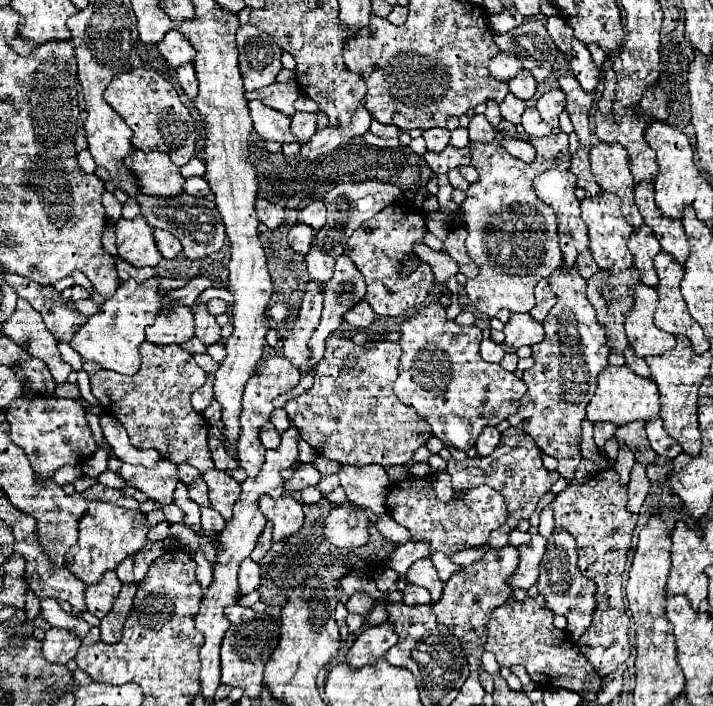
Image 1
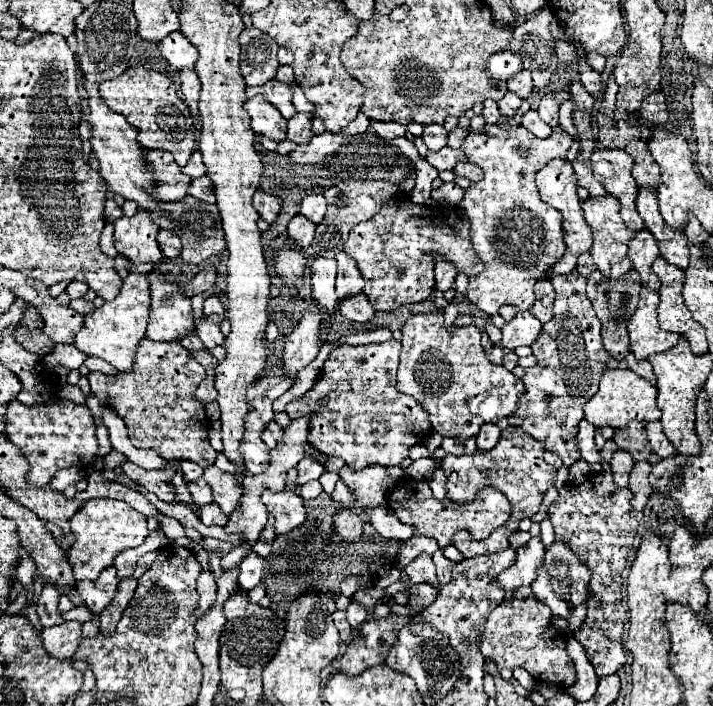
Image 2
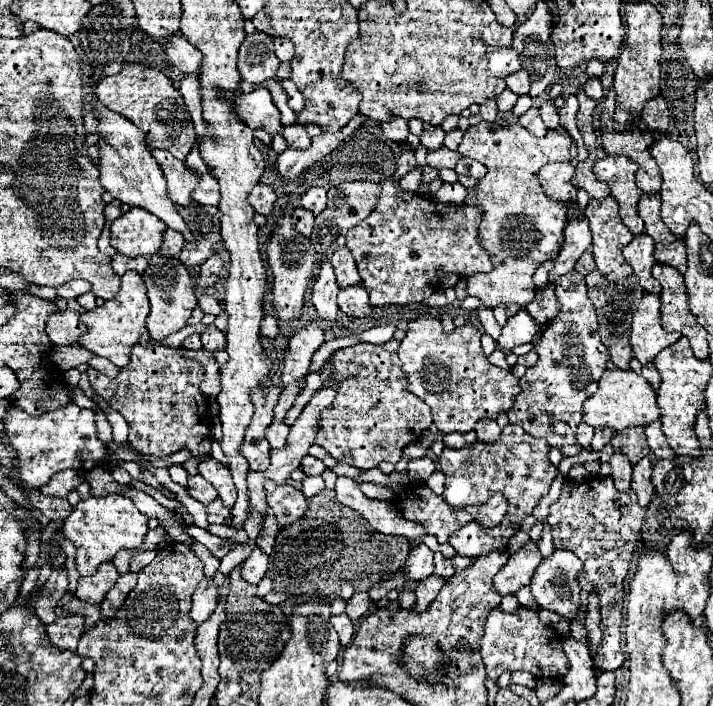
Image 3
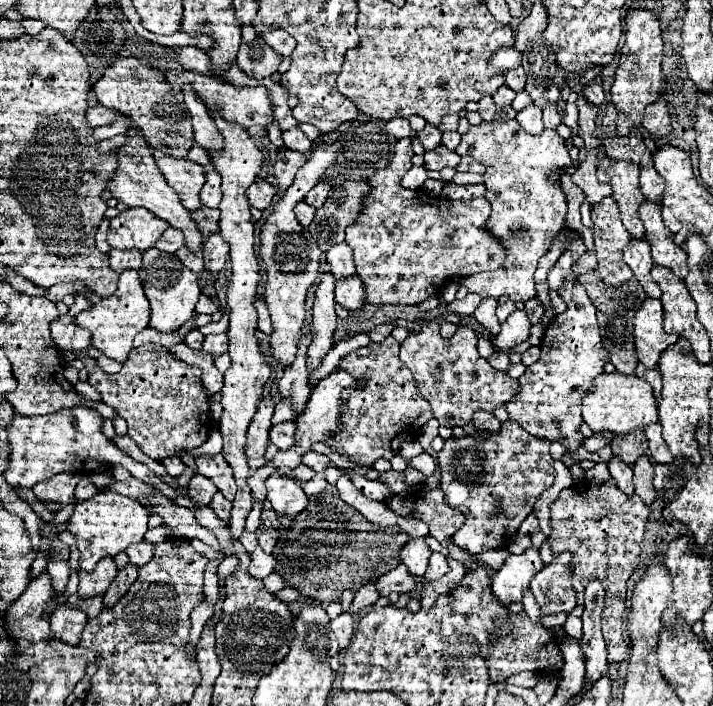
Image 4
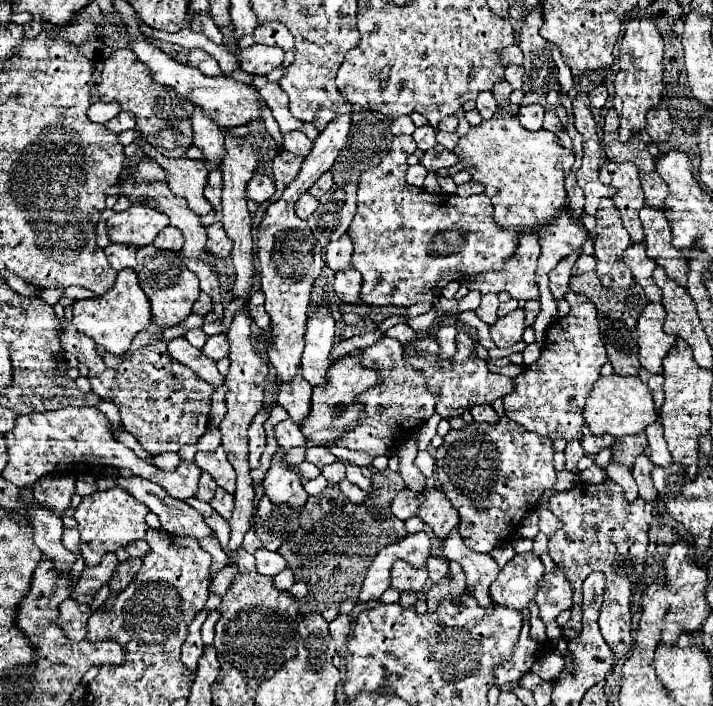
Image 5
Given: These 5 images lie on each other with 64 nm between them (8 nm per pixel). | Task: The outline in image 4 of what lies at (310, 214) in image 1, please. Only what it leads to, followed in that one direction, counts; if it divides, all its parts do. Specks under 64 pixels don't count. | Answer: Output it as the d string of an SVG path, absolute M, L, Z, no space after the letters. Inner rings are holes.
M320 182L316 184L304 198L306 204L314 206L314 208L320 208L324 202L326 202L326 196L328 196L328 190L330 190L330 184L328 182Z

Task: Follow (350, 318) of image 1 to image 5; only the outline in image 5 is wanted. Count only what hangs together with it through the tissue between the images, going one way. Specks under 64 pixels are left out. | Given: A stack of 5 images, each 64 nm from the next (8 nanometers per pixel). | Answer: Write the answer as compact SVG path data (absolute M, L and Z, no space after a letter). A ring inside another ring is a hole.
M354 268L344 270L342 274L336 274L336 278L334 278L336 298L344 304L358 304L360 302L360 286L362 286L362 276Z

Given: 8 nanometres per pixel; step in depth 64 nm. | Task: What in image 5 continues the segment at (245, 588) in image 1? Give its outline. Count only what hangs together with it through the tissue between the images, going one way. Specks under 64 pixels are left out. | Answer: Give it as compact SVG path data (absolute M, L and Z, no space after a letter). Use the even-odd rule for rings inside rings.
M258 548L254 552L254 558L256 558L256 572L262 576L274 576L286 568L286 560L282 560L278 552L266 552L264 548Z

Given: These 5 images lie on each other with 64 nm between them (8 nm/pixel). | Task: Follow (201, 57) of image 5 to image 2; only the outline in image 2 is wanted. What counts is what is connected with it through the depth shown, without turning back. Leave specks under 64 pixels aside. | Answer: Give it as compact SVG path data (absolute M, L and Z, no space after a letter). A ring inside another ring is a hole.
M172 32L168 34L160 44L160 54L178 70L182 68L194 68L194 62L198 58L198 50L180 34Z

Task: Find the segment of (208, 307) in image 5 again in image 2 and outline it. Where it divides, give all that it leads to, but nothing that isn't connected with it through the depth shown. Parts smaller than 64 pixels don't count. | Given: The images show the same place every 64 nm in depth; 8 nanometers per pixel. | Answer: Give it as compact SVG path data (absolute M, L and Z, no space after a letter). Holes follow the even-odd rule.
M210 296L210 298L204 302L204 314L206 314L206 316L208 316L208 314L224 314L224 310L226 310L224 302L222 302L220 298L216 298L216 296Z

